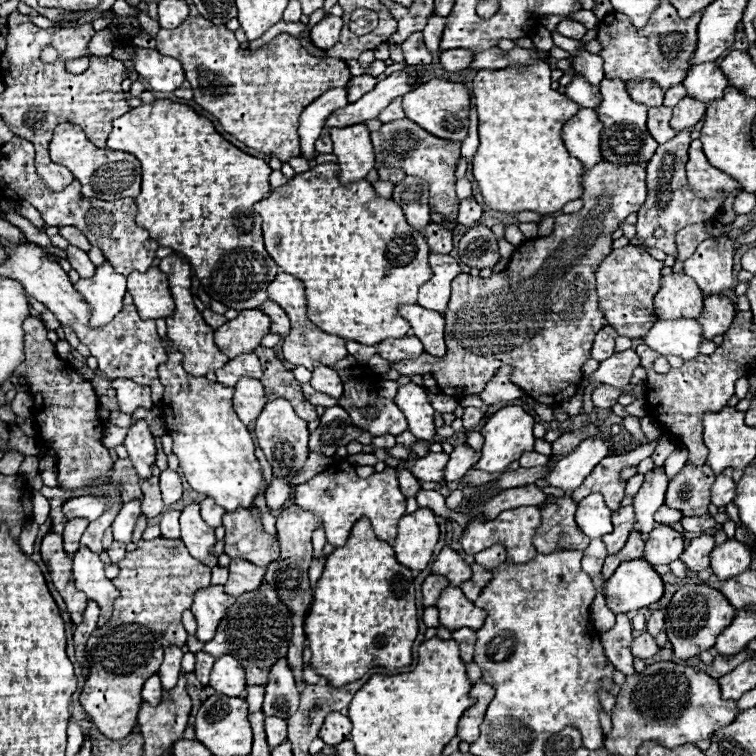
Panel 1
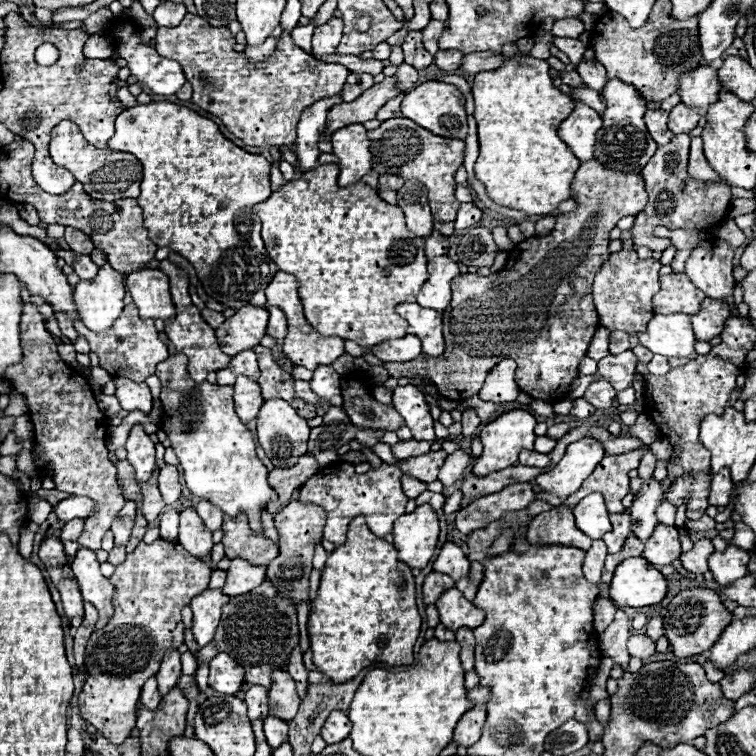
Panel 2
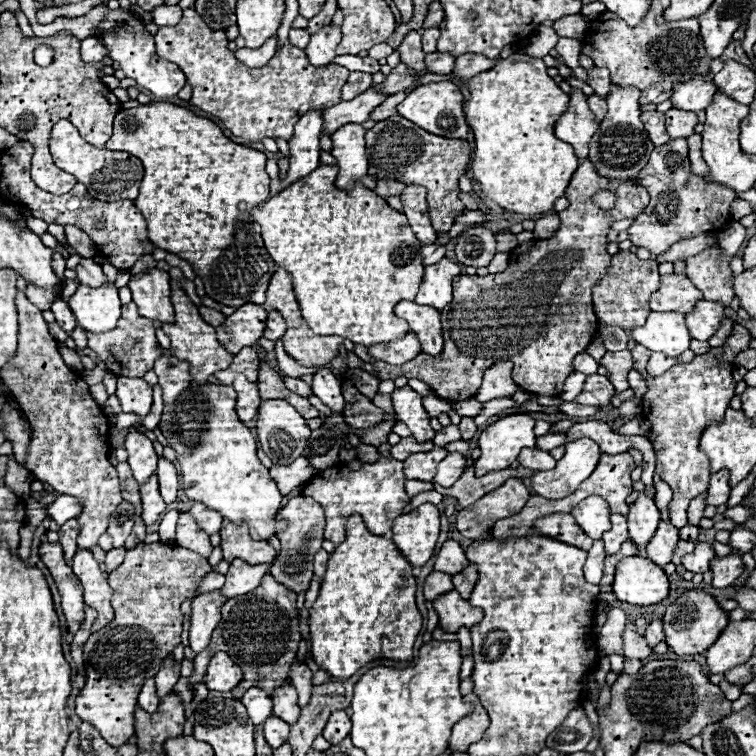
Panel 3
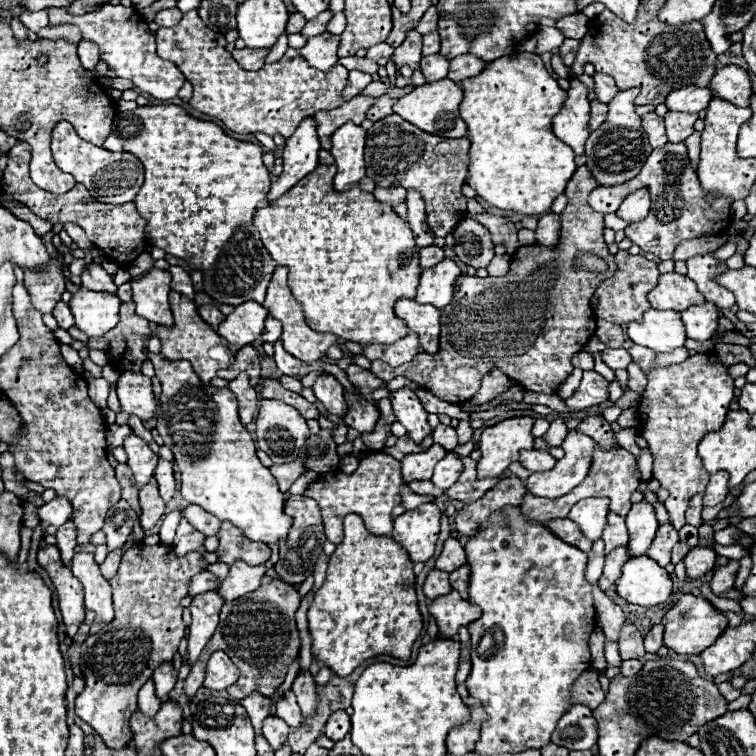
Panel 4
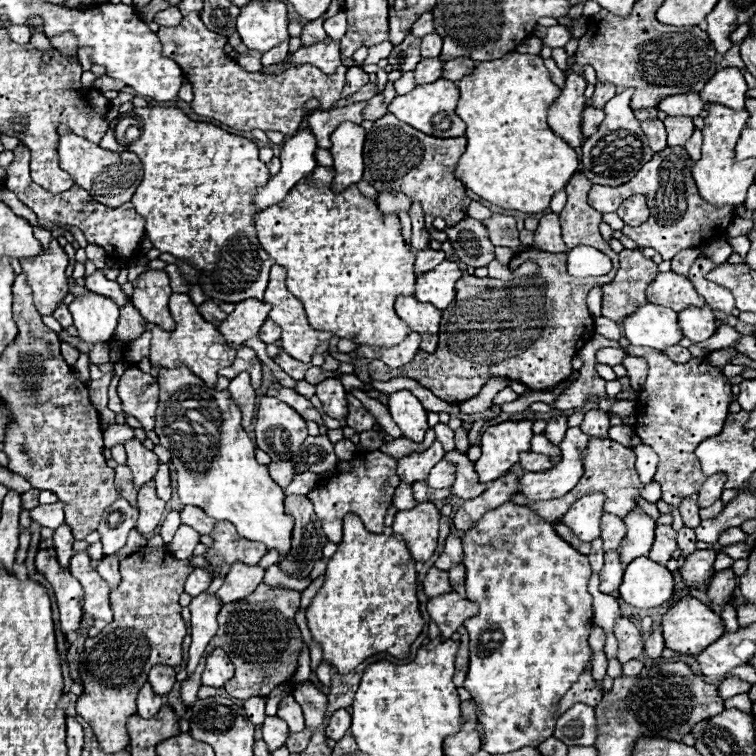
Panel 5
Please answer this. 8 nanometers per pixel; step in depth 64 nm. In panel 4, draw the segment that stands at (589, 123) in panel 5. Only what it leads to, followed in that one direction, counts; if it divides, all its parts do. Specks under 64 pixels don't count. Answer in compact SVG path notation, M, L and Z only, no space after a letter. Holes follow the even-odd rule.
M592 100L590 102L590 130L596 130L606 120L606 104Z

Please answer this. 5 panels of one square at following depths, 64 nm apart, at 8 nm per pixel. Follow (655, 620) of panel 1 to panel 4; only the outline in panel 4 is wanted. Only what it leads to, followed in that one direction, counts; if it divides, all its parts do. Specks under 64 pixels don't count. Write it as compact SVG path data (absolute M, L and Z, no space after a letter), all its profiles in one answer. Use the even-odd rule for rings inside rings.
M654 624L650 628L650 632L646 634L646 638L644 638L644 646L646 646L646 650L650 654L654 654L662 646L662 636L664 636L664 626L662 624Z

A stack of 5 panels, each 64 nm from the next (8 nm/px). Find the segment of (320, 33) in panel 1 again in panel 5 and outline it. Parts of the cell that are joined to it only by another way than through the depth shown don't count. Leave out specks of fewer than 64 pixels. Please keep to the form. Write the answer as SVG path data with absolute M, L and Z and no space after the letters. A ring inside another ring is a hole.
M326 38L322 42L316 42L314 46L302 46L294 52L294 58L290 58L292 64L312 64L320 68L324 74L332 74L340 64L340 42Z

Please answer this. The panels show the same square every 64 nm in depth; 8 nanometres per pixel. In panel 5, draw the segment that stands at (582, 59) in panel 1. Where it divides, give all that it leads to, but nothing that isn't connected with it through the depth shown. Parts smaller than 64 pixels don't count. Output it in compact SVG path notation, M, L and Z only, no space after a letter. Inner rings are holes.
M596 82L596 92L592 96L592 106L604 108L604 104L616 96L616 86L610 86L610 82Z

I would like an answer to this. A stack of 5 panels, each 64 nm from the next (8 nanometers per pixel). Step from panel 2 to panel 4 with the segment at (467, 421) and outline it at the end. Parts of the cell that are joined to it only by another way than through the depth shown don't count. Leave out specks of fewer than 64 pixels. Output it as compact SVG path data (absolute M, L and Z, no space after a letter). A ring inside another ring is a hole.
M460 420L460 424L456 426L456 432L458 432L458 442L460 442L460 444L466 444L466 442L472 438L474 428L470 426L468 420Z

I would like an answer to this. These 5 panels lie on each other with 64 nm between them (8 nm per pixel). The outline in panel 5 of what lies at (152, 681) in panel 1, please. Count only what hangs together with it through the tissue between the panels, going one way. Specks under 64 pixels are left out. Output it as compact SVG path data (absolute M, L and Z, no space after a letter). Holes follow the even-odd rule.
M146 682L142 686L142 690L138 692L138 714L142 718L152 718L154 714L158 714L158 710L164 706L164 696L156 696L150 690L150 684Z

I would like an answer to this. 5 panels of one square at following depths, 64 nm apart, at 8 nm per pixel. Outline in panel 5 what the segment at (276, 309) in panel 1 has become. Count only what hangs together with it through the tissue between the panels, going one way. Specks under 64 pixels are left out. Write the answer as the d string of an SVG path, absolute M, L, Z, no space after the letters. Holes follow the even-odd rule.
M266 320L264 326L260 328L258 338L260 338L264 344L274 344L274 342L278 342L278 338L280 338L280 326L278 326L276 322Z

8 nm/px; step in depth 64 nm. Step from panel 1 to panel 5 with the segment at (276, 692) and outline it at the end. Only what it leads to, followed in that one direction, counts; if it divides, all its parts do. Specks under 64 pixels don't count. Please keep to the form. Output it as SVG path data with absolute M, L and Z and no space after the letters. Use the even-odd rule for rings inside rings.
M286 694L284 700L278 706L278 716L288 722L290 732L302 732L304 730L304 716L292 694Z

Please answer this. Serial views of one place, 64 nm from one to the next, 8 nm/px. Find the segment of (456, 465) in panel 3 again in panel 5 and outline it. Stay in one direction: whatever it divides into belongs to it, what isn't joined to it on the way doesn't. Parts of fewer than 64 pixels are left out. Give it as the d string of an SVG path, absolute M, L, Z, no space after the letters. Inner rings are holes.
M440 460L432 468L432 472L430 472L430 476L428 476L426 482L432 488L450 488L454 484L454 480L456 480L456 464L452 464L448 460Z

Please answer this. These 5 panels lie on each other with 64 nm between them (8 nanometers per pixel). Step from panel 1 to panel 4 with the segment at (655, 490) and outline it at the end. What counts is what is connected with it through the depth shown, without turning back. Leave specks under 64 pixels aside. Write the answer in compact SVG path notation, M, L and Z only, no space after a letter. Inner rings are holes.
M646 500L632 504L632 508L626 516L626 526L628 526L628 534L630 534L630 540L628 540L630 556L644 556L658 530L654 506Z

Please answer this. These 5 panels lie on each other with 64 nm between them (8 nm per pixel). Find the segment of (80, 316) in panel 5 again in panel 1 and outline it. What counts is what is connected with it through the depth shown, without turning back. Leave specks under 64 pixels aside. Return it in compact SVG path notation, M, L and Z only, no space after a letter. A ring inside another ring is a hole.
M108 262L96 266L94 278L80 278L74 288L92 306L92 326L104 326L122 310L122 298L126 294L126 278L118 274Z

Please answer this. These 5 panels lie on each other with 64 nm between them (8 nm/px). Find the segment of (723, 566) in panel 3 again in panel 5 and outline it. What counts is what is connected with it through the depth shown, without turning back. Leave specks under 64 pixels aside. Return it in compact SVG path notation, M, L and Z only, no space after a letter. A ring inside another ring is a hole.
M726 568L714 574L714 578L708 584L708 598L710 598L714 612L718 612L720 606L728 602L728 596L734 592L734 588L736 588L736 576L732 568Z

